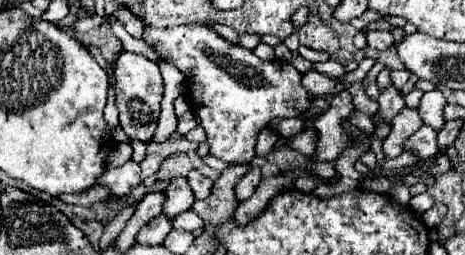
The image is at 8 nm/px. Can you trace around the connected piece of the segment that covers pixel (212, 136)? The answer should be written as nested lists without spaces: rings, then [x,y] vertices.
[[[191,23],[179,27],[145,27],[143,41],[157,53],[159,61],[175,65],[187,79],[187,95],[191,111],[201,119],[201,127],[207,133],[211,155],[227,163],[245,163],[255,157],[257,133],[267,127],[275,117],[299,117],[305,113],[311,95],[301,85],[301,73],[285,61],[263,61],[251,49],[229,43],[205,25]]]

